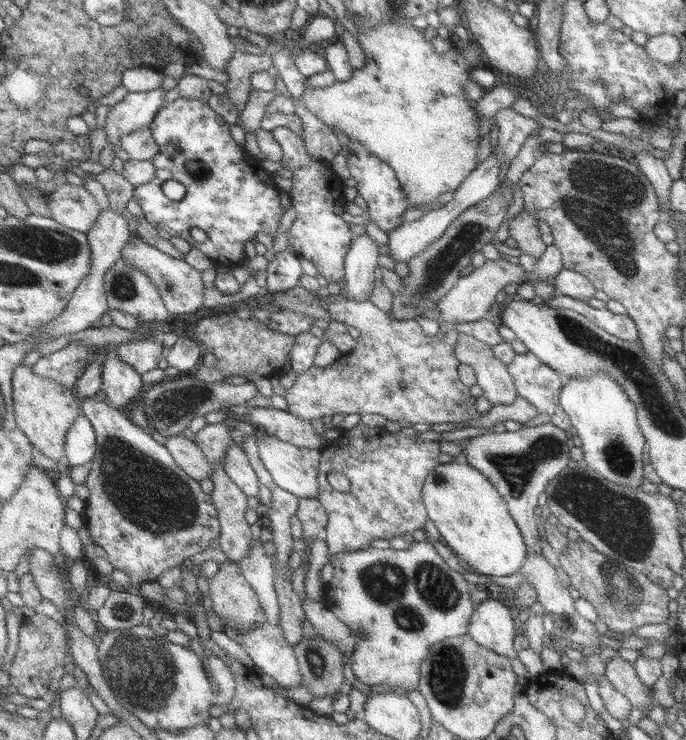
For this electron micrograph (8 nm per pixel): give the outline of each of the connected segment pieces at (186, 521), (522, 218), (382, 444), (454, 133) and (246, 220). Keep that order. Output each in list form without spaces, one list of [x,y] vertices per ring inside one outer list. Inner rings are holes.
[[[90,397],[87,399],[81,399],[83,414],[86,415],[95,426],[98,433],[98,448],[97,458],[93,460],[90,464],[91,474],[88,480],[85,482],[85,486],[90,491],[90,498],[86,501],[86,509],[83,512],[85,518],[86,526],[88,527],[92,538],[95,543],[102,547],[109,558],[110,562],[114,564],[114,567],[118,570],[122,570],[131,577],[131,582],[134,584],[144,584],[144,582],[157,582],[158,578],[177,566],[184,564],[184,560],[193,560],[196,554],[200,554],[205,550],[211,549],[212,542],[214,540],[221,540],[222,526],[221,526],[221,516],[218,512],[217,505],[214,504],[213,496],[204,492],[202,484],[198,480],[195,480],[189,473],[186,473],[181,465],[177,463],[176,457],[173,452],[169,449],[168,444],[160,444],[158,439],[148,430],[146,430],[142,425],[134,422],[130,415],[123,411],[122,409],[117,409],[110,403],[96,397]]]
[[[522,211],[512,219],[509,229],[521,254],[530,254],[536,260],[544,254],[547,244],[541,239],[539,220],[528,211]]]
[[[361,421],[355,427],[344,430],[341,432],[340,437],[334,441],[328,443],[328,446],[323,450],[321,468],[320,468],[320,497],[318,499],[325,508],[328,510],[330,516],[330,523],[327,527],[327,540],[328,546],[330,546],[330,556],[340,556],[340,554],[348,554],[350,552],[358,552],[358,550],[364,550],[364,548],[372,548],[372,542],[378,539],[389,540],[396,537],[404,537],[405,534],[413,533],[415,530],[420,530],[428,522],[428,513],[425,509],[424,497],[422,496],[422,488],[425,487],[426,478],[428,478],[430,472],[438,467],[440,461],[438,461],[438,456],[440,456],[440,441],[424,441],[415,438],[414,435],[409,435],[405,432],[389,433],[385,427],[369,427]],[[339,471],[350,478],[352,482],[352,491],[350,493],[342,494],[338,490],[334,490],[329,482],[330,472]]]
[[[354,17],[353,22],[359,31],[360,44],[368,56],[366,67],[355,71],[348,82],[339,81],[328,88],[307,86],[303,103],[332,129],[340,130],[350,140],[362,143],[368,151],[390,164],[413,205],[438,201],[444,192],[456,191],[477,165],[479,125],[475,120],[475,109],[468,105],[465,84],[481,57],[470,48],[469,43],[460,42],[442,55],[438,48],[434,48],[434,40],[430,40],[422,28],[414,28],[413,20],[394,19],[376,29],[366,29],[360,17]]]
[[[180,97],[175,101],[167,103],[162,110],[158,113],[157,119],[153,122],[153,132],[160,146],[160,152],[156,158],[153,158],[153,161],[156,163],[158,167],[158,172],[156,178],[149,182],[148,184],[137,187],[135,192],[135,200],[136,202],[143,208],[146,218],[158,229],[162,228],[166,230],[168,233],[172,234],[172,236],[179,236],[189,240],[192,244],[196,244],[198,248],[200,248],[208,258],[214,261],[217,264],[228,264],[229,266],[235,266],[242,263],[242,258],[246,256],[246,244],[251,240],[254,240],[256,236],[258,236],[258,232],[267,232],[272,236],[276,236],[277,228],[280,228],[280,222],[282,222],[282,218],[284,218],[284,207],[282,206],[282,189],[279,188],[276,180],[274,179],[275,175],[269,171],[265,167],[265,164],[260,159],[256,158],[254,154],[250,154],[244,146],[238,144],[234,138],[232,138],[232,126],[220,115],[218,112],[214,111],[214,108],[210,108],[210,104],[208,100],[200,99],[200,98],[184,98]],[[168,180],[178,180],[183,183],[187,188],[186,196],[181,201],[174,201],[168,198],[166,194],[164,194],[164,184],[168,182]],[[194,228],[201,228],[204,230],[208,238],[204,243],[198,243],[192,237],[192,230]]]

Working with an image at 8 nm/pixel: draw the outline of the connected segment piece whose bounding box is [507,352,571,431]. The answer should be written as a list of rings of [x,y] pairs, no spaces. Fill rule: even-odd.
[[[529,352],[516,354],[507,369],[519,397],[530,402],[538,414],[548,414],[554,426],[565,431],[571,428],[568,415],[559,405],[560,391],[566,383],[563,375]]]

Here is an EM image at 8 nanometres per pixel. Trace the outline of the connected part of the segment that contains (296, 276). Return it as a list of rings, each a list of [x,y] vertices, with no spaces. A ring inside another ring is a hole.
[[[287,249],[269,256],[268,292],[288,292],[292,288],[299,286],[300,281],[305,276],[302,270],[302,260],[298,253],[292,253]]]

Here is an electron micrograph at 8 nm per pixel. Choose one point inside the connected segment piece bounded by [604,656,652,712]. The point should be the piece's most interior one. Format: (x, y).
(622, 674)

